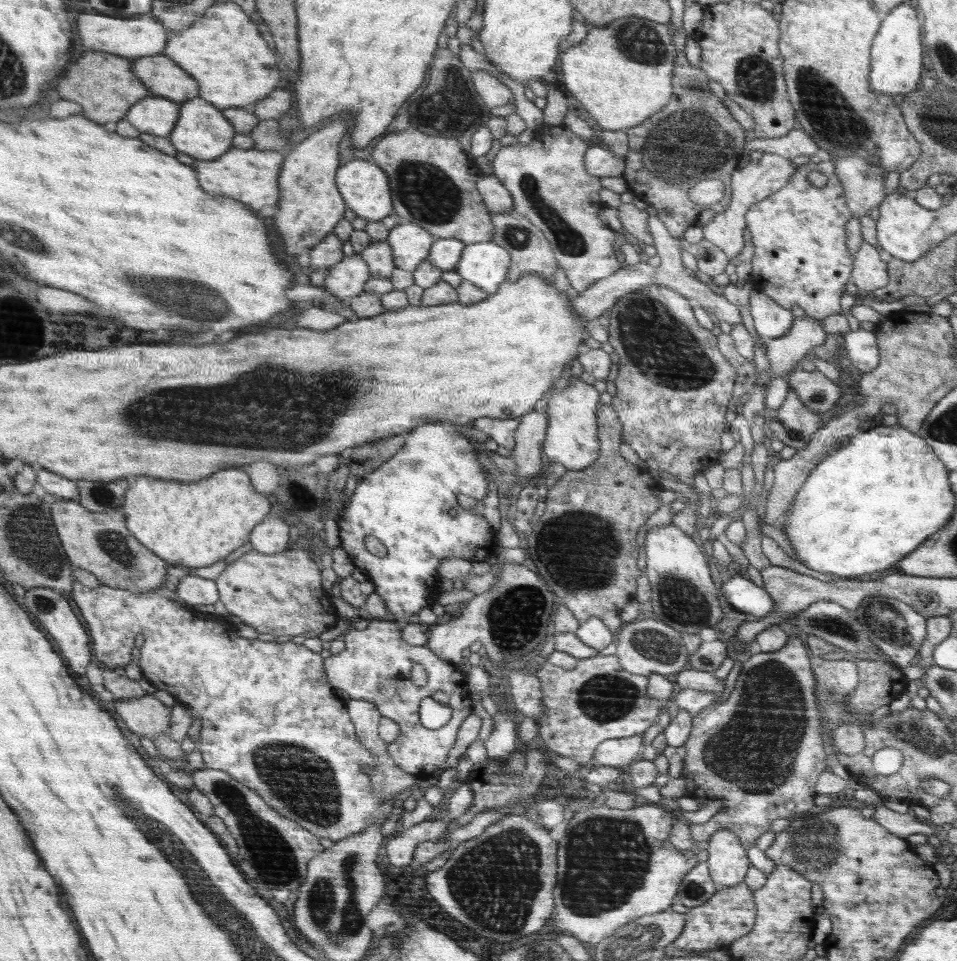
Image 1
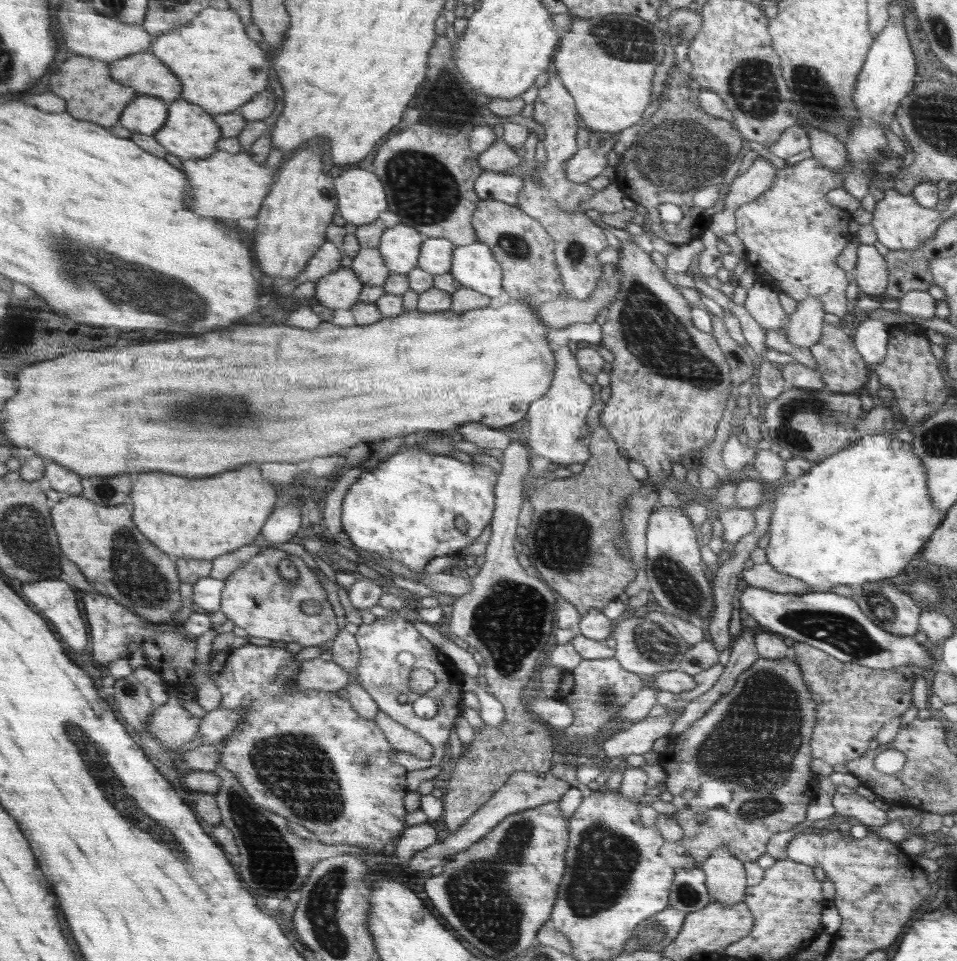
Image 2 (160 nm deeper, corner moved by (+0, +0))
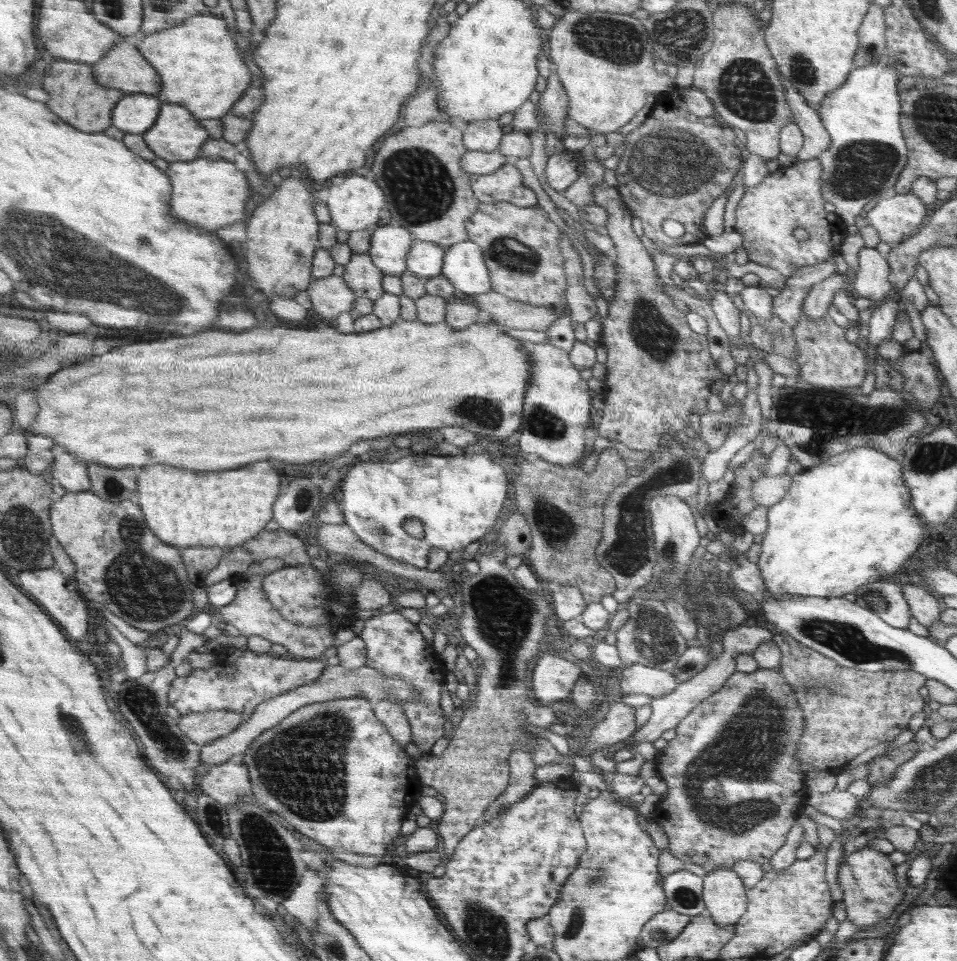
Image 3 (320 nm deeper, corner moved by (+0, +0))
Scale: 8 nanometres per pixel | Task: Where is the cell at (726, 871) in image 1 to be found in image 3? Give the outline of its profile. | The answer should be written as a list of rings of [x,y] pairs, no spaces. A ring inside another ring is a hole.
[[[716,869],[703,878],[703,901],[719,926],[736,924],[746,914],[743,879],[730,869]]]

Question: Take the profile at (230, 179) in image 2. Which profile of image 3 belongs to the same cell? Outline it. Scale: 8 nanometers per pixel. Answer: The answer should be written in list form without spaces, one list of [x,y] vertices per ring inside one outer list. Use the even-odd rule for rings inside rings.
[[[203,158],[173,162],[166,170],[166,174],[172,174],[171,181],[176,192],[172,190],[172,210],[176,212],[178,220],[188,220],[192,228],[204,228],[204,230],[216,230],[220,226],[234,224],[244,216],[244,204],[250,198],[248,180],[246,176],[236,170],[236,166],[229,160],[212,160]]]

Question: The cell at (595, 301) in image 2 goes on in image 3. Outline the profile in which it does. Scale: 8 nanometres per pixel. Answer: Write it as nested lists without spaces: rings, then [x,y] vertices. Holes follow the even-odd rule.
[[[492,290],[486,294],[469,296],[482,312],[490,314],[490,321],[502,325],[502,328],[520,330],[546,330],[558,319],[557,314],[545,306],[534,306],[517,301]]]

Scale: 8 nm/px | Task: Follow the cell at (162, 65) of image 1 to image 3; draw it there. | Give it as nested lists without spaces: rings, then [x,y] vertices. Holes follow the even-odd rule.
[[[116,43],[104,59],[92,65],[96,81],[106,88],[122,89],[126,94],[147,95],[155,95],[162,90],[162,75],[135,48],[134,43]]]

